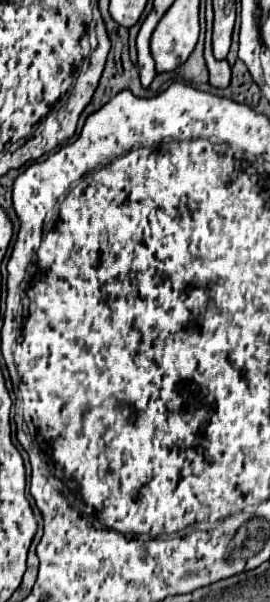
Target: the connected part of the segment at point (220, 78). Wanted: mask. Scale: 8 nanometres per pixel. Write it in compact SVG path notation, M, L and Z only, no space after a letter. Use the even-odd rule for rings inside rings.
M206 42L204 48L204 58L206 58L206 66L210 70L210 84L214 88L226 88L230 84L230 66L226 60L216 60L212 56L212 42Z

